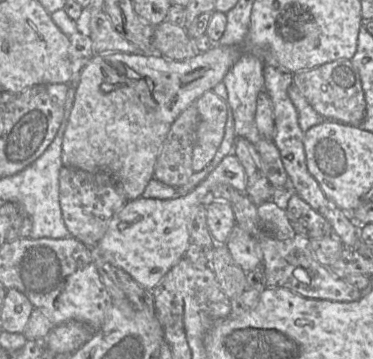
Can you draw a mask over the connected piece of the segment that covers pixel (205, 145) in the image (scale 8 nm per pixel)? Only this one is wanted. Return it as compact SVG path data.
M212 90L203 93L196 101L198 126L192 154L194 172L203 170L214 158L225 134L228 104Z

